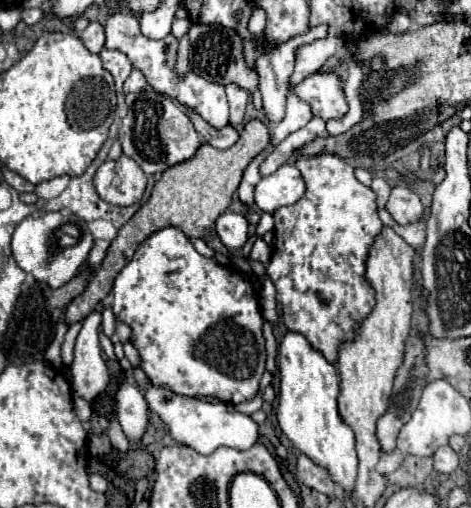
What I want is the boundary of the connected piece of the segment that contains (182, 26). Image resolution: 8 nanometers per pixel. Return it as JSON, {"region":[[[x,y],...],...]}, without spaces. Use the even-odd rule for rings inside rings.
{"region":[[[174,17],[171,32],[177,40],[180,40],[185,34],[188,33],[190,27],[191,22],[189,22],[188,18],[179,19]]]}

